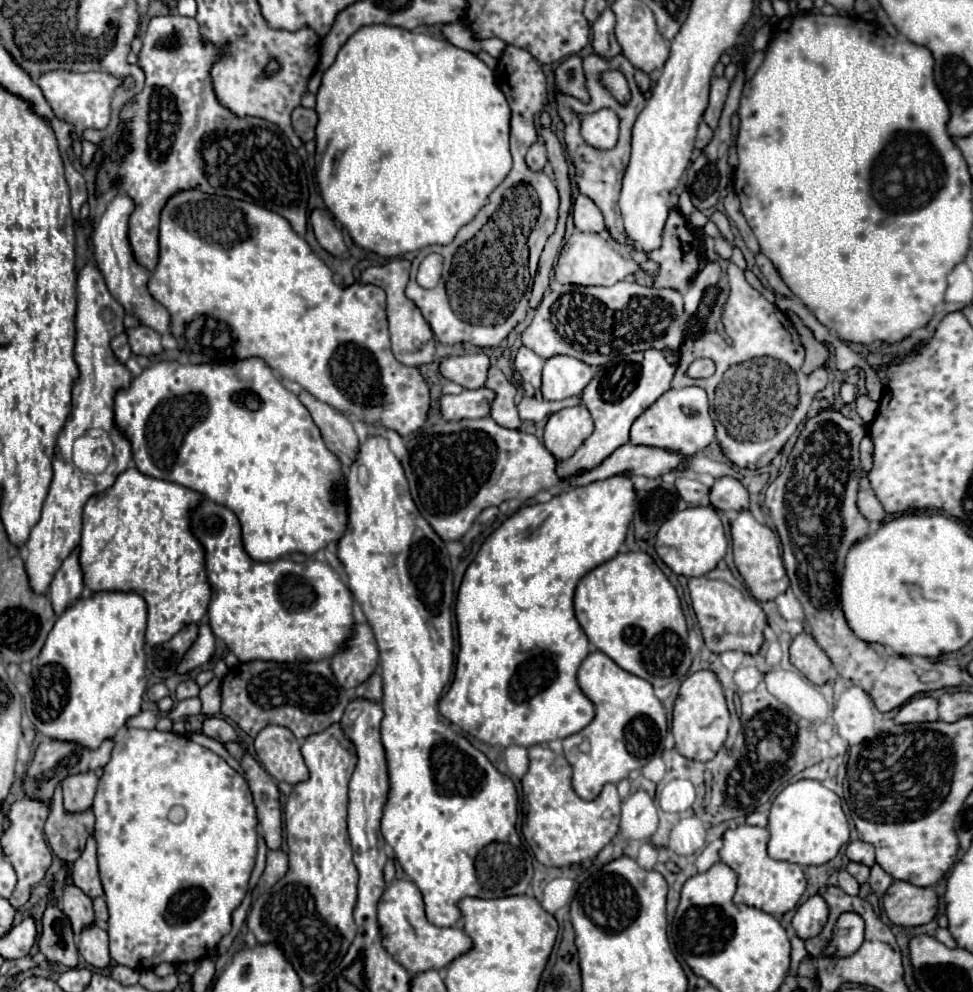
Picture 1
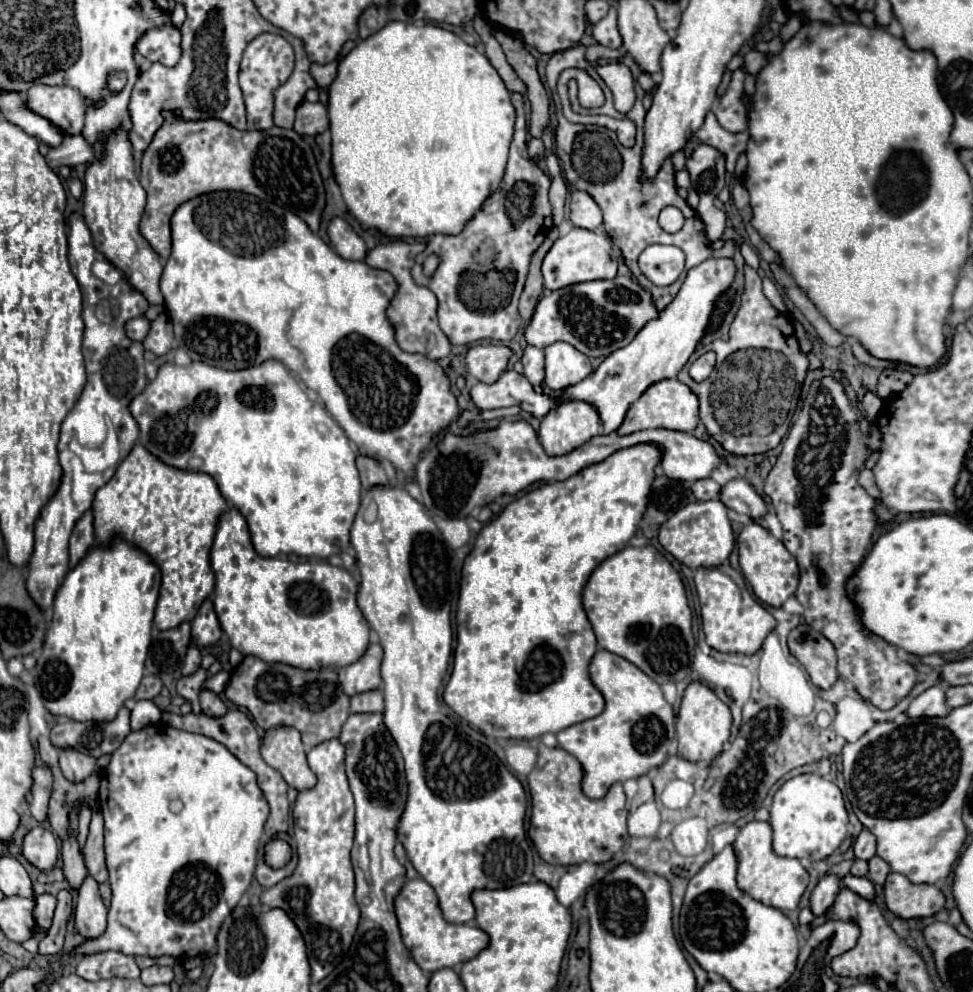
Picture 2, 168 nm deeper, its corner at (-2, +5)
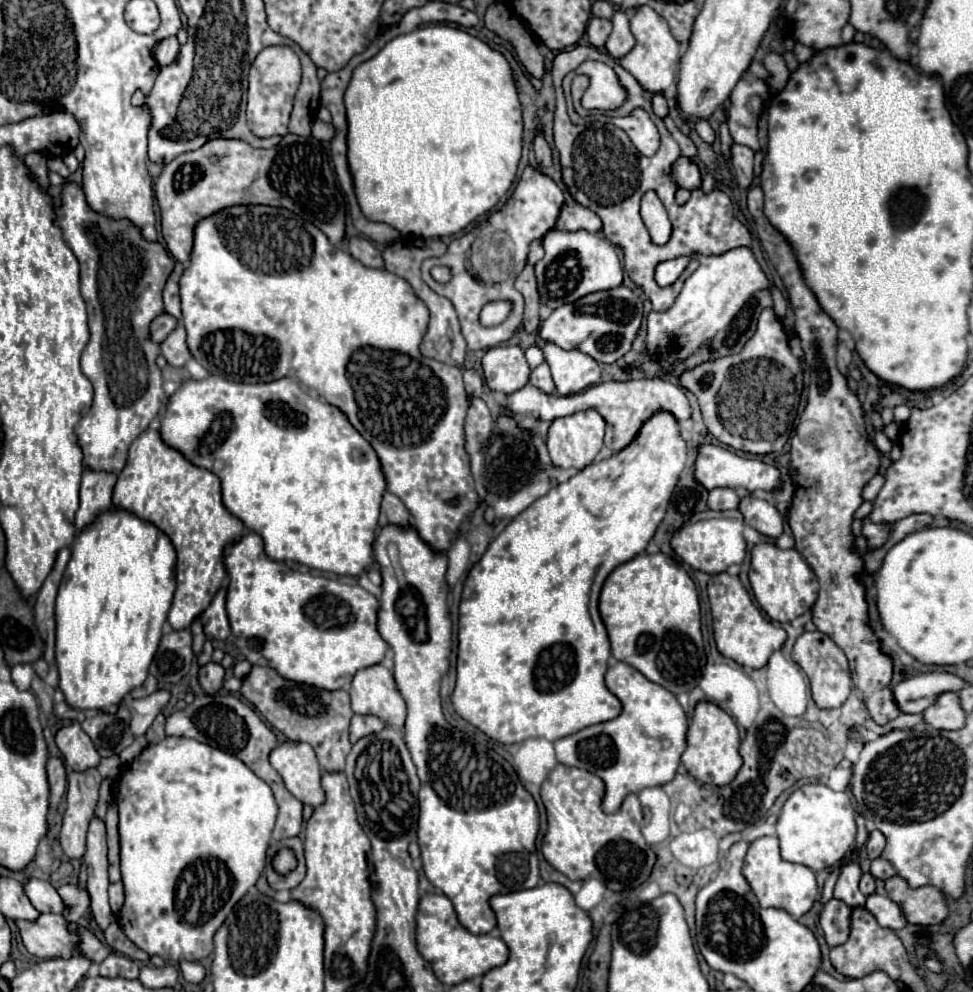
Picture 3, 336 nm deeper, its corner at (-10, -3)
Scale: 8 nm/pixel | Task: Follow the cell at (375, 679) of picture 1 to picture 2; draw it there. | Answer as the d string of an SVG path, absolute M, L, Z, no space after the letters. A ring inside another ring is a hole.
M370 690L370 692L362 692L362 694L352 696L350 710L352 712L382 712L384 710L382 690Z

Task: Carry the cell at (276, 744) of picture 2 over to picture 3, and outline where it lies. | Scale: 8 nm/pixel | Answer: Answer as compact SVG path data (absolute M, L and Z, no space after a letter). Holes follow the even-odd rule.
M284 742L270 752L270 764L302 804L316 808L324 802L324 790L320 786L322 770L310 744Z

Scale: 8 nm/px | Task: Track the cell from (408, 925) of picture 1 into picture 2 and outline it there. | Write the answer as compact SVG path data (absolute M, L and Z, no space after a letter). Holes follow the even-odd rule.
M422 878L404 882L402 890L394 898L394 910L404 946L410 950L414 962L428 974L440 968L462 964L488 946L486 932L482 932L474 924L450 924L442 918L442 912L438 908L438 898L432 886Z

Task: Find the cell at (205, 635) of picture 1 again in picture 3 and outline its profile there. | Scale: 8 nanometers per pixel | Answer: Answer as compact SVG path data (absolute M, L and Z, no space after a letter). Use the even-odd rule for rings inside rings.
M220 588L214 596L214 600L210 602L210 606L200 614L204 632L208 638L218 638L224 640L230 634L230 624L228 624L228 616L226 616L226 588Z

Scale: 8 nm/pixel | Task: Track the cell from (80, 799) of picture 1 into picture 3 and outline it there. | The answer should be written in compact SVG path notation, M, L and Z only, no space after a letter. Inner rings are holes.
M72 722L56 732L56 746L60 748L66 764L72 764L74 770L94 768L100 762L100 756L86 732L82 732L80 722Z

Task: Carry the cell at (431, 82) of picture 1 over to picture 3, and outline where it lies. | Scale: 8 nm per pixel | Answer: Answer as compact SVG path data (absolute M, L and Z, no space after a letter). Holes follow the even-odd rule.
M430 24L424 28L416 28L410 34L402 34L392 38L374 58L360 64L350 80L350 86L346 90L346 114L348 114L348 164L350 172L354 176L356 196L360 202L360 208L368 220L384 222L400 230L402 234L414 234L424 238L440 238L450 236L456 232L462 232L468 224L472 224L478 216L492 210L502 196L510 190L516 172L518 162L522 156L522 110L520 100L514 84L514 72L506 60L506 56L494 48L490 48L480 38L452 28L444 24Z

